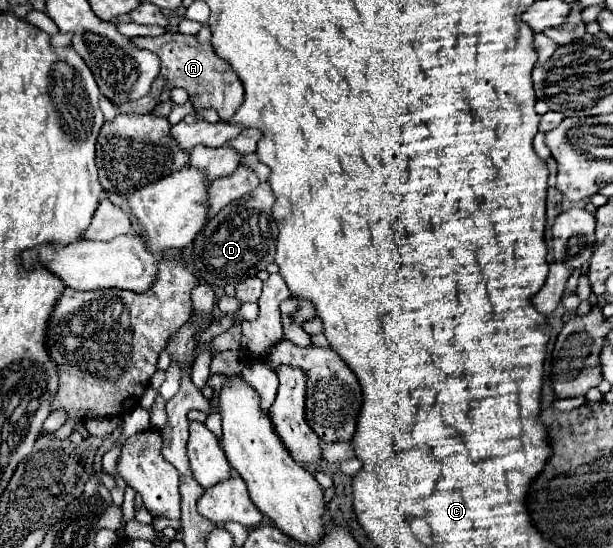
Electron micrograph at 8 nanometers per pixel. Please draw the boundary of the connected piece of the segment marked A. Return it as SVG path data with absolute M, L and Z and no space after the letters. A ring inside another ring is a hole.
M164 33L160 37L134 37L132 43L138 49L152 51L160 57L162 69L158 77L152 83L152 89L146 97L140 97L138 101L124 101L118 103L118 113L150 113L150 109L156 107L158 95L166 87L182 87L188 91L190 101L194 107L212 107L218 111L222 121L230 121L230 117L236 113L236 109L244 101L244 87L236 71L230 67L228 61L214 55L210 45L198 45L194 35L182 35L182 33Z

